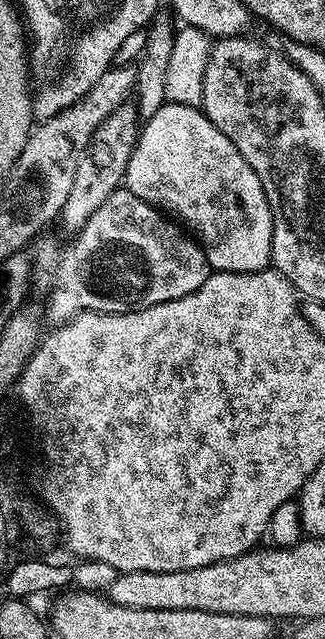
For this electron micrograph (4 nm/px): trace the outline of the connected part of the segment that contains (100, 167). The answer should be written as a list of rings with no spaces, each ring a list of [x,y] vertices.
[[[127,103],[110,113],[98,129],[94,129],[94,137],[86,145],[86,149],[77,157],[78,169],[74,169],[74,185],[70,185],[70,194],[66,197],[66,205],[62,205],[58,227],[67,233],[75,233],[82,229],[94,215],[102,201],[110,197],[110,193],[121,190],[126,173],[126,165],[130,161],[130,153],[136,144],[139,115],[133,104]]]

